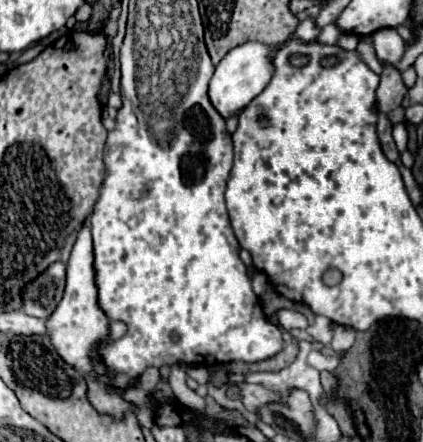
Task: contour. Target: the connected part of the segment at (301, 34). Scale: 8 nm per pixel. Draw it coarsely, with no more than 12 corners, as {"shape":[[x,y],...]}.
{"shape":[[306,18],[290,40],[310,40],[318,36],[312,18]]}

